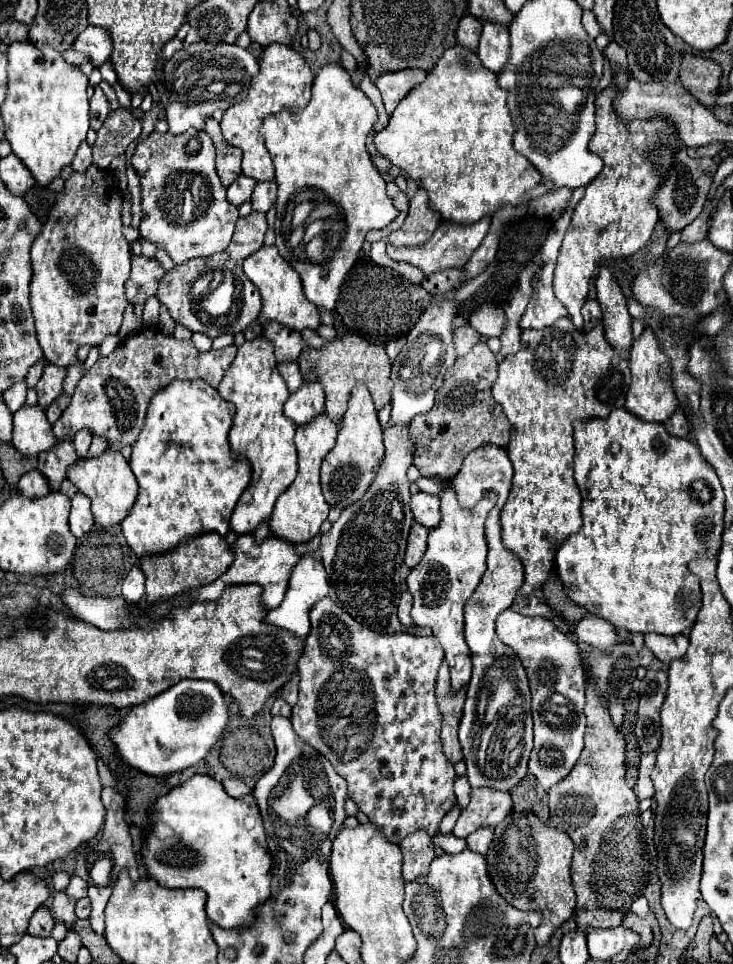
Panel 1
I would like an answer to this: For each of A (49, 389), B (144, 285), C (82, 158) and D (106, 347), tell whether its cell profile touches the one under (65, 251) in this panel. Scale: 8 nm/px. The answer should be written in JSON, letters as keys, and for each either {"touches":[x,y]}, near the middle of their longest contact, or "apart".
{"A":{"touches":[57,365]},"B":{"touches":[127,278]},"C":{"touches":[82,172]},"D":{"touches":[106,337]}}

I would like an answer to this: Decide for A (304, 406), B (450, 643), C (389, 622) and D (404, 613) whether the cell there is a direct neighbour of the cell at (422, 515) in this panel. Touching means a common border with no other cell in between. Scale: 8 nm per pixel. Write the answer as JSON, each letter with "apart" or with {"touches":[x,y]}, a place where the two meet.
{"A":"apart","B":{"touches":[440,512]},"C":{"touches":[410,508]},"D":"apart"}

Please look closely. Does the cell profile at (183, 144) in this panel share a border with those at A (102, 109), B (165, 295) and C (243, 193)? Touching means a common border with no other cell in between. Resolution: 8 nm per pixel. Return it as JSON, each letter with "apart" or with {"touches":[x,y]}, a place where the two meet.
{"A":"apart","B":{"touches":[191,259]},"C":{"touches":[228,200]}}

